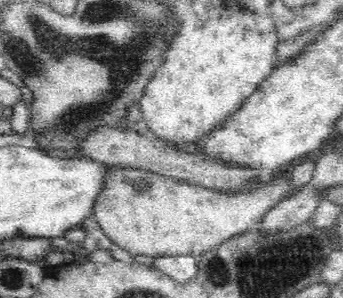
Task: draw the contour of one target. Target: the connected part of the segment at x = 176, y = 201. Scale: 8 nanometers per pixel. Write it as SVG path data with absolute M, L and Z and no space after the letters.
M108 166L103 190L96 195L91 216L105 235L134 257L177 255L201 257L227 239L258 226L276 203L287 199L293 184L285 171L251 192L220 192L180 183L172 177L130 167Z

